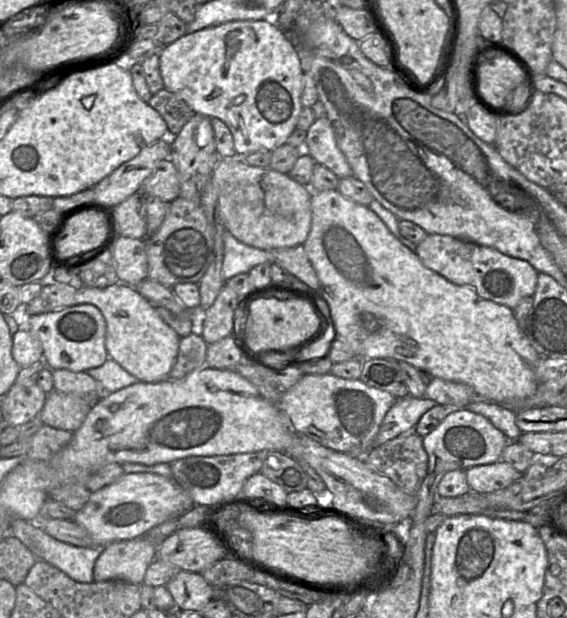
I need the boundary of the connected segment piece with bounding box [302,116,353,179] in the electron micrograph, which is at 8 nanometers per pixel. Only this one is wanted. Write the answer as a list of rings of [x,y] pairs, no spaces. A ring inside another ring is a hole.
[[[327,116],[317,118],[307,130],[303,142],[304,152],[310,155],[316,163],[331,170],[336,176],[346,178],[353,176],[353,171],[339,149],[334,130]]]

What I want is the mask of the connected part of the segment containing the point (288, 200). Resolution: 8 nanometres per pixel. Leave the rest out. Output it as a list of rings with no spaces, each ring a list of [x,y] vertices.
[[[237,153],[232,158],[220,159],[211,175],[217,187],[221,221],[238,241],[261,250],[272,251],[304,244],[311,229],[312,210],[310,186],[303,186],[288,174],[270,167],[255,167],[247,164]]]

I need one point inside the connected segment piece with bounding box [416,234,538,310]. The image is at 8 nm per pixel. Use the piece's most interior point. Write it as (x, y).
(505, 280)

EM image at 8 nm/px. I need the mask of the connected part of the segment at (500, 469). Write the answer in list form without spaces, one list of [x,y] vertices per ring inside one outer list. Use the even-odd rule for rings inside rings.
[[[501,460],[493,464],[473,466],[465,473],[470,490],[479,494],[505,489],[523,476]]]

